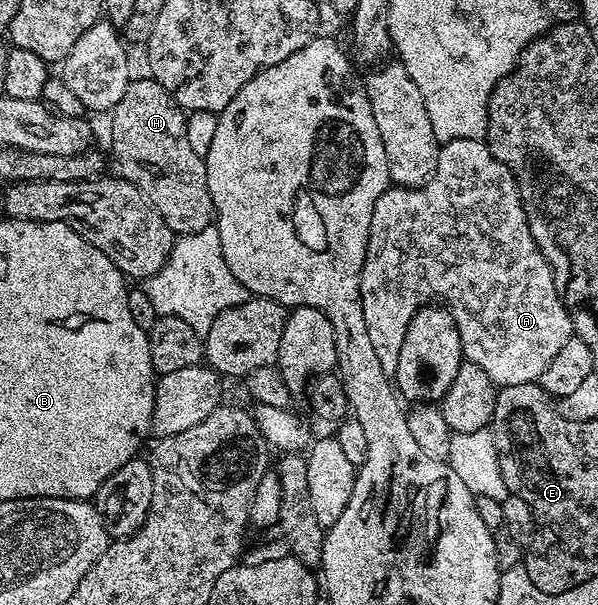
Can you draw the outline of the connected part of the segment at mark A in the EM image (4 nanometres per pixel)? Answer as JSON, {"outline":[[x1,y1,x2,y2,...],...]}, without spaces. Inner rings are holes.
{"outline":[[454,139,443,142,440,146,438,163,431,179,424,182,423,185,415,187,389,187,378,199,378,203,374,203,374,215,370,219,370,235,366,247,366,259,360,276,360,294,362,295,362,315,366,315,366,327,370,330,370,340,375,354,378,355,382,371,389,375,395,374,398,367,398,354,402,351,402,339,406,339,410,319,414,319,414,315,420,308,436,298,446,303,447,308,451,309,454,315,456,326,460,332,460,342,464,348,464,361,482,367,482,371,486,371,486,375,490,375,490,379,498,387,531,385,539,382,542,371,550,365,550,359,554,359,554,355,558,355,558,351,562,351,562,347,566,347,566,343,574,335,572,317,564,305,564,298,558,288,558,281,556,285,556,277,552,273,555,273,553,266,548,264,542,251,534,243,534,235,530,235,530,227,524,214,520,189,516,185,515,175,497,157,492,155,483,140]]}

